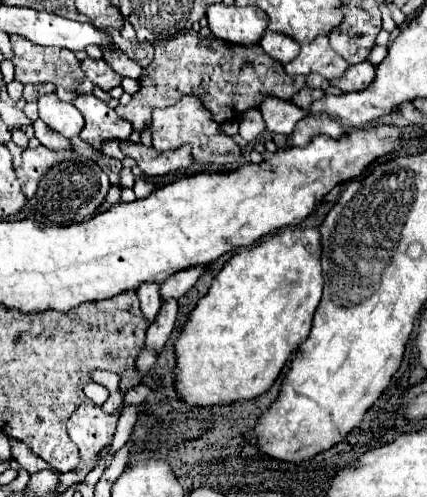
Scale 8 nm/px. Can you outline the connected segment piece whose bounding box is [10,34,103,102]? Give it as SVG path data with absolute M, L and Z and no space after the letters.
M10 35L11 46L13 46L13 66L15 66L15 80L19 80L21 84L29 84L29 82L53 82L57 86L57 96L63 102L73 102L77 96L85 94L85 92L93 92L99 98L99 92L103 92L101 88L97 88L91 80L87 80L81 62L75 58L75 54L71 50L65 48L43 48L37 46L21 36Z

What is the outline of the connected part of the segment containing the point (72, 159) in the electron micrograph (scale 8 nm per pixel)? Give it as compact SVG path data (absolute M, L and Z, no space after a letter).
M39 146L23 152L23 164L19 166L19 178L25 178L23 190L33 210L47 216L57 224L75 224L91 218L109 190L109 178L95 160L81 160L71 150L49 150Z

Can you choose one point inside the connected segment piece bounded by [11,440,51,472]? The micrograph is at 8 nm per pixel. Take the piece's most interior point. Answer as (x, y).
(20, 452)

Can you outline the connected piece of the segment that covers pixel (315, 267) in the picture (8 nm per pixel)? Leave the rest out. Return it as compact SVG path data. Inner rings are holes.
M285 228L257 246L237 252L215 276L207 296L191 312L185 330L175 342L177 392L189 404L211 406L219 402L249 400L267 392L299 344L309 336L313 314L323 292L321 234L319 228Z

